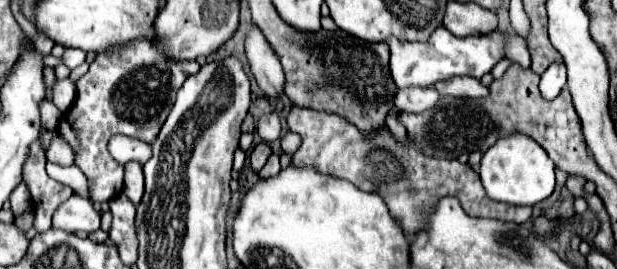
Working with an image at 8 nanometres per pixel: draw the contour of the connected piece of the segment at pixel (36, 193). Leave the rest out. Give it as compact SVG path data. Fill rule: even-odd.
M41 128L39 138L29 146L29 156L23 164L23 180L29 186L33 212L35 212L35 228L37 232L47 232L51 228L53 212L73 194L71 188L65 184L49 178L45 172L45 150L41 138L47 130Z

